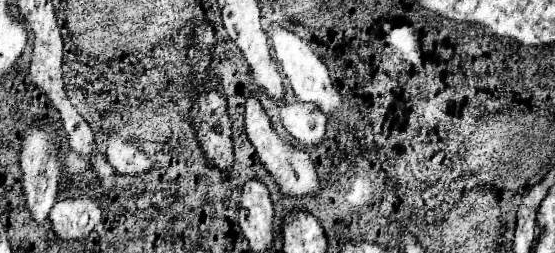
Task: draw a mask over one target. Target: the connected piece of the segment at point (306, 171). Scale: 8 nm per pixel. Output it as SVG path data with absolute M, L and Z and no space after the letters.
M246 94L246 100L244 100L244 130L246 130L248 140L256 148L256 154L260 156L262 164L268 168L268 172L278 182L282 194L300 196L300 194L316 194L318 192L318 178L316 178L316 172L314 172L314 166L312 166L308 154L304 150L298 150L296 146L292 146L290 142L282 140L276 134L266 110L262 108L260 100L252 94Z

